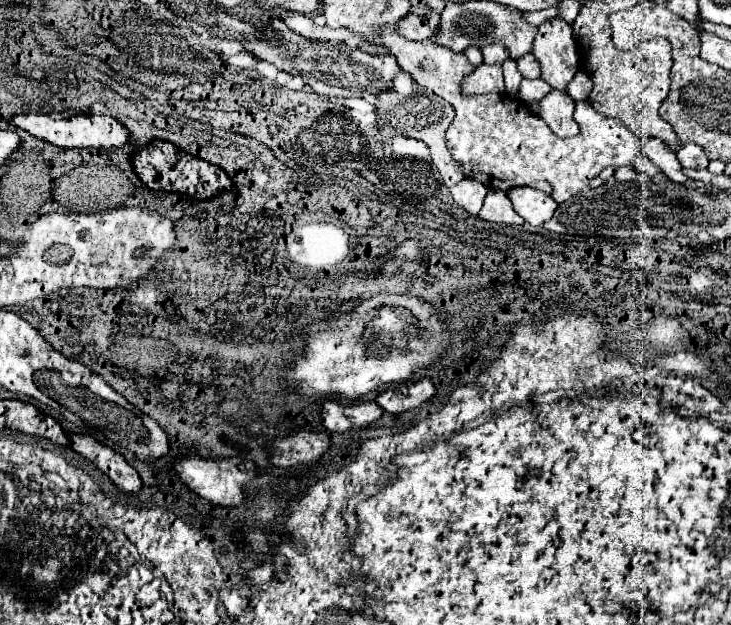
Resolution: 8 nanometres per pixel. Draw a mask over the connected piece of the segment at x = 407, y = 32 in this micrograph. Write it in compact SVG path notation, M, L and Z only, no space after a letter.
M409 15L409 17L405 17L405 19L397 25L397 29L401 31L403 37L407 37L407 39L411 39L411 41L425 41L425 39L429 39L429 37L435 37L435 33L437 33L437 29L431 29L431 27L427 25L427 21L425 21L423 17L419 17L419 15Z

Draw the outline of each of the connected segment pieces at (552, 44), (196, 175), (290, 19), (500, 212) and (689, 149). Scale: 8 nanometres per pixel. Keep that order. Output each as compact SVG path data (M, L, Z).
M553 19L539 25L533 55L541 63L541 79L545 79L553 89L565 91L567 83L575 77L579 63L569 23Z
M159 139L149 143L145 149L137 151L131 157L131 165L137 177L143 181L143 185L147 185L153 191L177 191L189 197L215 197L223 189L229 189L229 191L233 189L231 179L225 175L221 167L201 161L199 157L191 157L189 153L177 149L175 145Z
M279 13L279 19L295 33L311 39L311 41L343 41L353 33L347 29L331 29L327 25L315 23L311 17L301 13Z
M489 189L487 197L485 197L485 203L483 203L481 211L479 211L479 217L483 221L501 221L501 223L503 221L523 221L515 213L507 193L499 191L499 189Z
M693 143L683 145L683 149L677 153L677 159L685 169L707 169L707 165L709 165L705 149L701 149L699 145L693 145Z

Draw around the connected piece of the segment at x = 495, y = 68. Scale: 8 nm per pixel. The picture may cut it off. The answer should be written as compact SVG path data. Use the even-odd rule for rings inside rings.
M479 65L463 83L465 93L483 95L483 93L503 93L503 71L501 65Z

